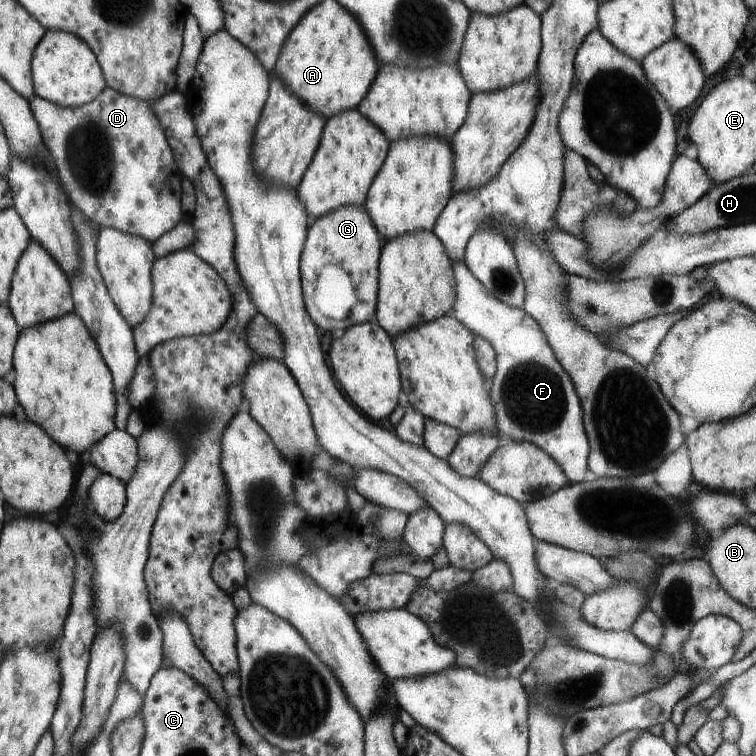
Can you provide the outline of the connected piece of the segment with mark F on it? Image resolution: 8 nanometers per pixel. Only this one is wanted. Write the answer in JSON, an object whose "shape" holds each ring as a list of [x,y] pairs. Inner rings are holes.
{"shape":[[[456,260],[452,263],[452,272],[454,280],[456,280],[456,302],[452,306],[450,315],[466,326],[474,335],[478,334],[478,336],[486,338],[497,354],[496,372],[492,376],[488,390],[489,396],[492,398],[492,406],[494,406],[494,414],[496,414],[496,426],[500,430],[499,434],[506,434],[514,441],[529,442],[542,448],[560,465],[568,483],[584,481],[584,475],[588,470],[590,444],[585,432],[582,403],[570,374],[564,370],[556,358],[544,330],[523,308],[512,307],[498,300],[470,272],[462,260]]]}

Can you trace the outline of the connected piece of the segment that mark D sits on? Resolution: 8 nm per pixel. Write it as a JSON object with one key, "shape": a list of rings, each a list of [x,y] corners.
{"shape":[[[107,86],[96,100],[76,108],[64,108],[36,95],[29,103],[42,132],[42,142],[54,158],[58,178],[68,198],[80,210],[84,210],[82,214],[88,220],[98,227],[113,228],[124,234],[140,236],[151,243],[182,220],[182,172],[176,166],[164,128],[160,126],[160,120],[156,118],[150,101],[124,96]]]}

